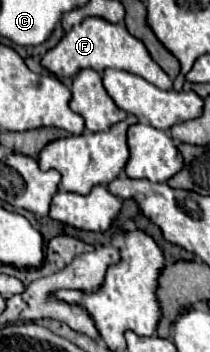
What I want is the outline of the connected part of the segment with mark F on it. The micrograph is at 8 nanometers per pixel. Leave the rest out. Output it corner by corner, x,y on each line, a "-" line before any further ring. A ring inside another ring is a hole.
85,18
81,24
73,26
55,48
47,50
47,54
41,58
41,66
57,78
73,78
73,74
77,74
81,68
93,68
97,72
103,72
105,68
117,68
137,74
161,90
171,90
169,76
153,62
143,42
133,38
125,30
125,24
111,24
103,18

